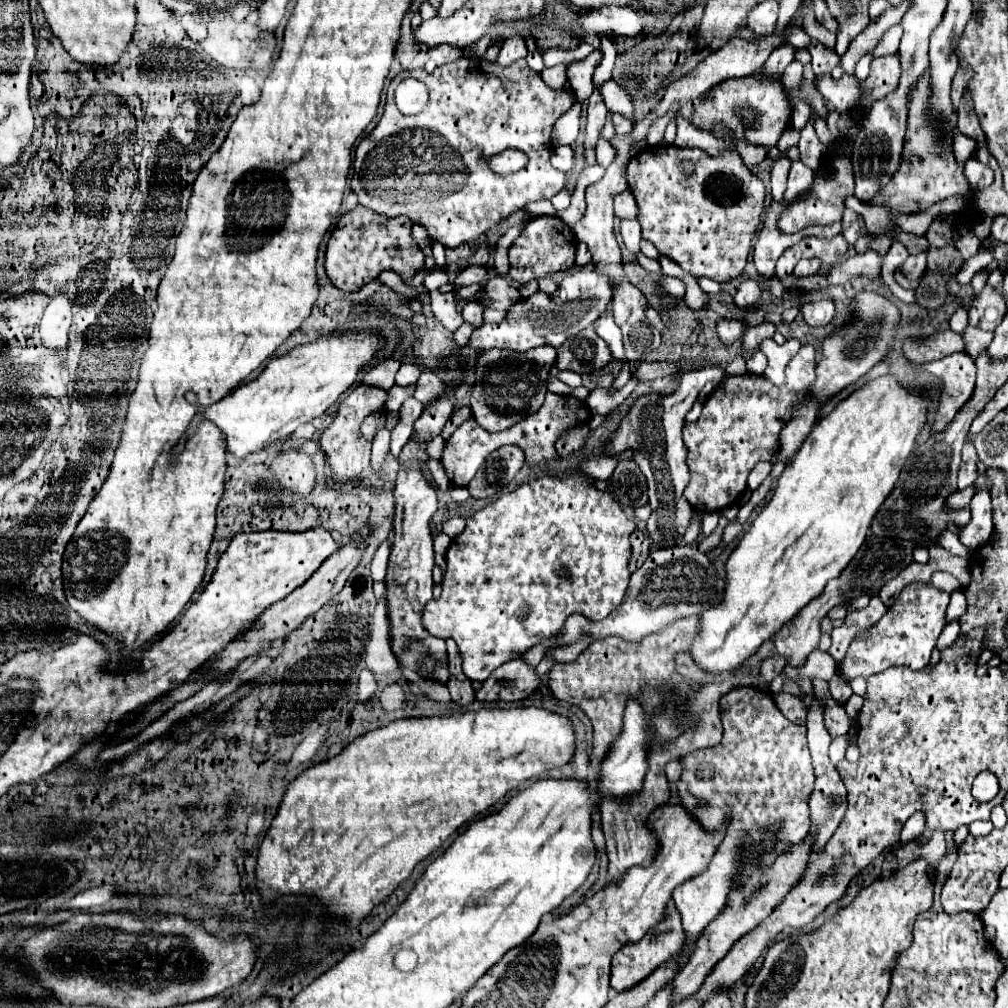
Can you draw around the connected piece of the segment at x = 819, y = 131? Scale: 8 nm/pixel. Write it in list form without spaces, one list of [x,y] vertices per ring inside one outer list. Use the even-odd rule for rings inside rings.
[[[816,119],[814,121],[814,131],[816,131],[816,135],[818,135],[818,139],[822,141],[822,143],[834,143],[834,135],[830,133],[830,129],[828,129],[828,125],[826,125],[826,119]]]

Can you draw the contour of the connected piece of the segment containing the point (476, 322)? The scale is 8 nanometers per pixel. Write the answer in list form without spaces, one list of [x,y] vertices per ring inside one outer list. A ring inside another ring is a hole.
[[[472,299],[464,305],[462,317],[464,317],[466,323],[470,323],[474,329],[478,329],[478,327],[484,325],[484,309],[486,307],[480,303],[480,299]]]

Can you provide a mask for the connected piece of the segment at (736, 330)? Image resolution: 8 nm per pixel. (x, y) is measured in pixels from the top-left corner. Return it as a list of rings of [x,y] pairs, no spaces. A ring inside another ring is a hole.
[[[720,319],[718,321],[718,335],[726,345],[732,345],[744,329],[746,329],[746,325],[738,319]]]

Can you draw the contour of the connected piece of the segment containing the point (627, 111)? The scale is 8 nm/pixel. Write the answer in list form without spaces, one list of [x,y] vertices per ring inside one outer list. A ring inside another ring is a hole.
[[[608,81],[600,87],[602,95],[604,95],[604,101],[606,101],[606,107],[612,111],[612,113],[618,113],[622,115],[624,119],[628,119],[632,125],[636,123],[634,119],[634,103],[632,103],[632,97],[626,89],[622,89],[616,81]]]

